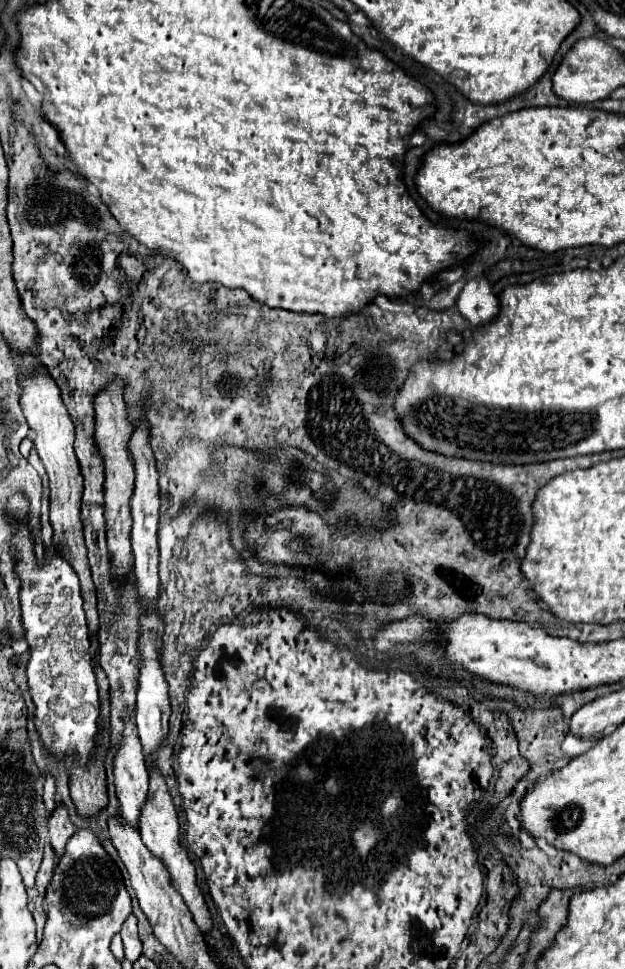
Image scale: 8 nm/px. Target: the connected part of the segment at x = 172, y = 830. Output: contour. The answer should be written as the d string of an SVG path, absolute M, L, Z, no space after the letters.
M148 759L146 761L146 769L148 769L148 777L150 777L150 789L148 789L148 797L140 809L140 819L138 819L138 829L140 829L140 835L144 839L144 845L154 853L154 855L160 855L160 859L164 859L164 865L168 867L170 875L172 875L172 883L176 883L176 891L180 891L184 903L188 905L190 913L194 915L194 923L198 925L198 929L202 933L210 931L212 929L212 917L206 909L206 903L204 903L204 897L196 885L196 871L194 871L194 865L192 861L188 859L188 853L180 847L180 841L178 841L178 813L176 813L176 807L174 807L174 801L168 793L168 787L166 787L166 781L160 773L160 769L156 767L154 759Z

